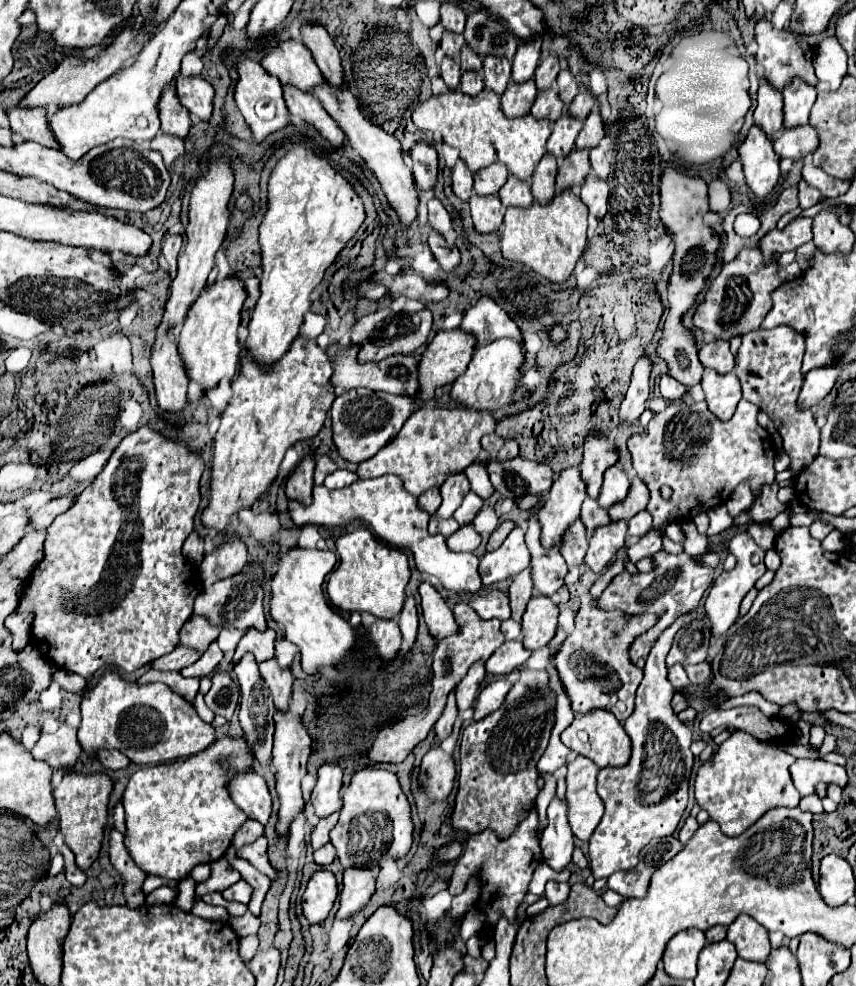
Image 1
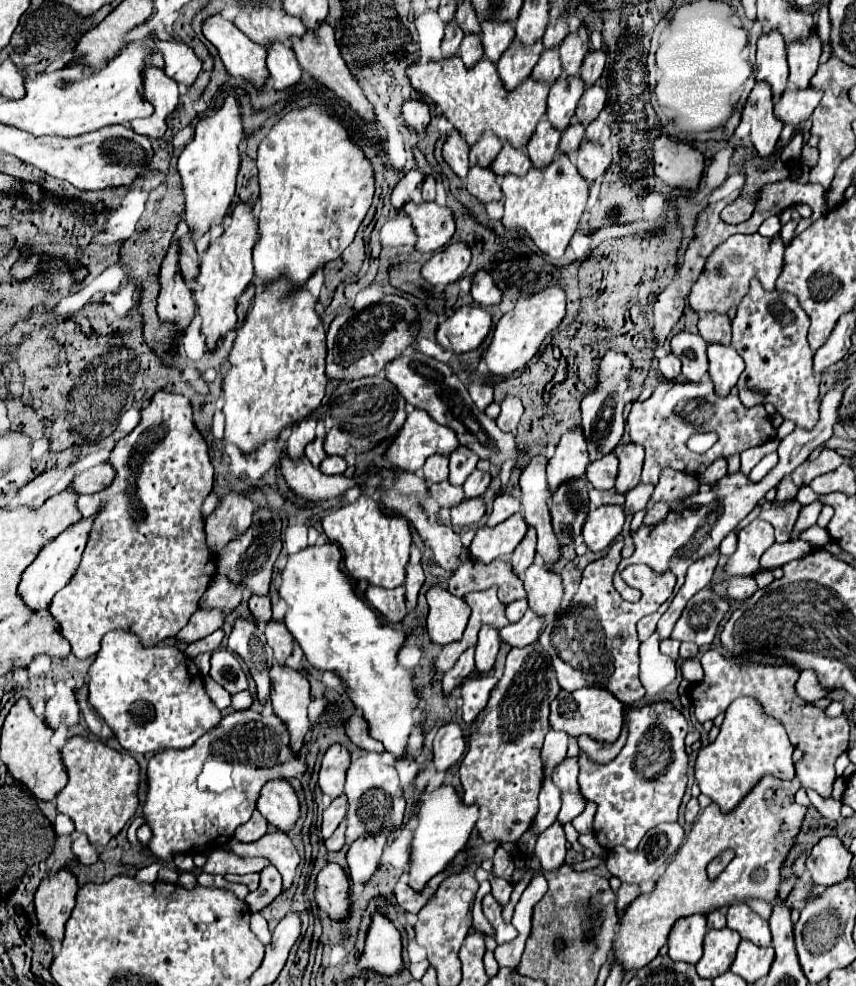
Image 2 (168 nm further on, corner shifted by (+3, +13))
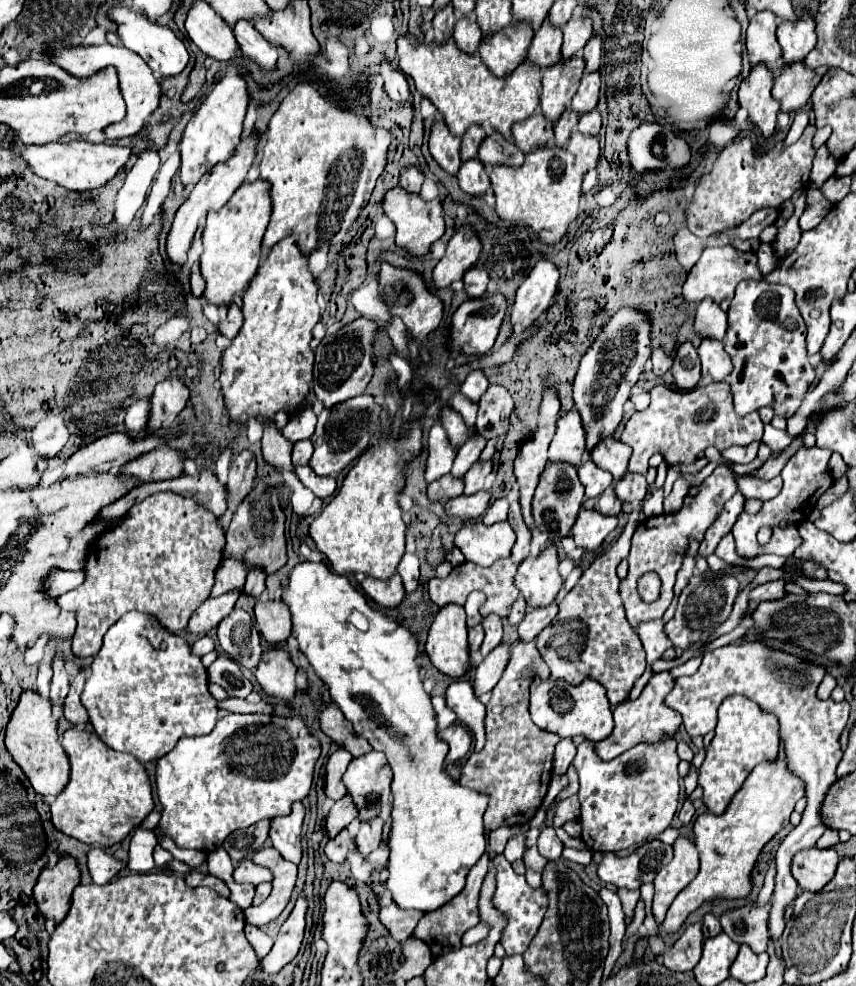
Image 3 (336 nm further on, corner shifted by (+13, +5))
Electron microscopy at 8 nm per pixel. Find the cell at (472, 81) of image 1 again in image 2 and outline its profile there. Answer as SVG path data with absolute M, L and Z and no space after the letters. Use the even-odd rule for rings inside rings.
M466 33L464 41L460 45L460 57L462 57L462 61L464 61L466 67L474 67L474 63L484 57L482 37L480 35L472 35L472 33Z

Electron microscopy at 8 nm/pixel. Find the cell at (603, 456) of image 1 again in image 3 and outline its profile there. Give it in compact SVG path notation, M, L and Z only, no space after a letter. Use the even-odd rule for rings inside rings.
M622 309L606 323L596 343L592 343L582 357L574 379L574 405L584 419L588 451L592 451L598 439L610 437L618 427L624 413L622 405L638 381L644 363L650 359L650 353L650 325L646 315L634 309Z

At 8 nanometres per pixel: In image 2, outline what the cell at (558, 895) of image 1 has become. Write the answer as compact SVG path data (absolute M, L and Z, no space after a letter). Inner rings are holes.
M552 823L540 837L534 849L534 855L540 859L544 871L558 869L566 857L566 837L562 823Z

